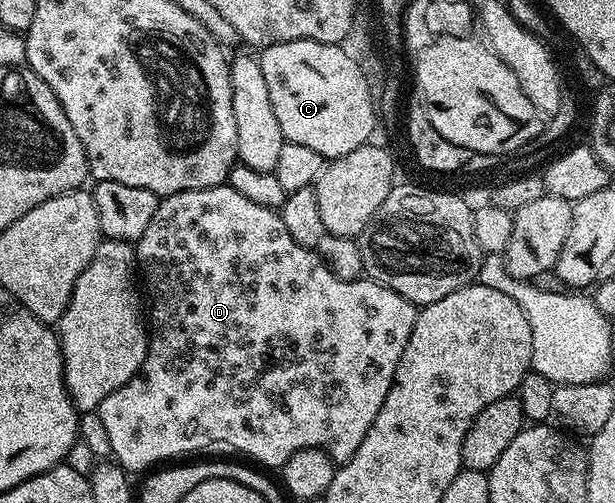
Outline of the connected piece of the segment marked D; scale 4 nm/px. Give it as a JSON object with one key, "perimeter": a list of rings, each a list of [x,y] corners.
{"perimeter":[[[229,185],[199,191],[181,191],[165,196],[159,202],[148,229],[144,229],[144,233],[136,241],[136,250],[137,270],[140,272],[144,295],[148,300],[146,360],[142,368],[134,374],[132,381],[128,381],[128,385],[116,389],[116,393],[108,393],[108,397],[100,401],[96,412],[96,418],[102,422],[102,431],[110,442],[110,451],[115,455],[111,456],[119,467],[130,473],[142,470],[145,472],[163,461],[177,460],[174,459],[177,455],[193,456],[190,455],[193,451],[202,451],[213,443],[235,447],[240,454],[247,455],[247,460],[263,468],[281,468],[282,464],[288,461],[288,457],[292,457],[292,453],[313,447],[327,451],[335,464],[341,465],[350,460],[352,453],[360,449],[360,441],[364,441],[368,429],[372,429],[372,421],[376,421],[376,413],[380,413],[384,397],[388,397],[396,365],[400,365],[404,345],[408,345],[408,337],[412,337],[412,325],[418,316],[415,304],[400,297],[400,293],[375,283],[373,279],[363,277],[356,281],[340,281],[340,277],[336,277],[332,269],[324,265],[317,250],[296,245],[296,241],[292,241],[288,229],[284,229],[281,214],[275,208],[248,201],[248,197],[236,193],[236,189]]]}

